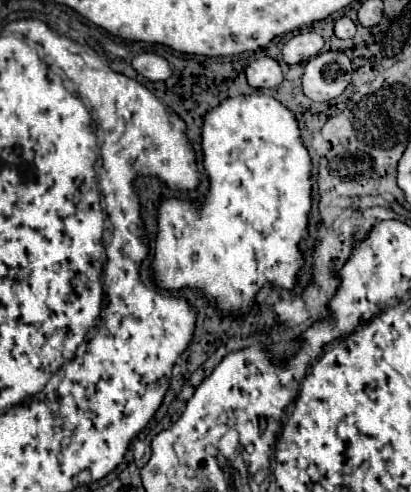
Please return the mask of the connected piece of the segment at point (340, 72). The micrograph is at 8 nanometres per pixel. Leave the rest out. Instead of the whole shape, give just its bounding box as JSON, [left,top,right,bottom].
[303,51,353,101]

